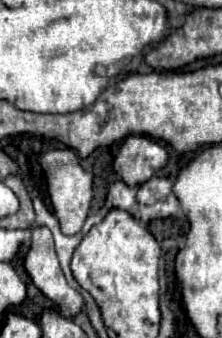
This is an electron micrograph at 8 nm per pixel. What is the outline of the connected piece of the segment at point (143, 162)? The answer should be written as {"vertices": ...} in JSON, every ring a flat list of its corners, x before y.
{"vertices":[[128,136,120,148,120,154,114,162,114,170,120,172,122,180,136,188,138,184,150,180,158,168,164,168,168,162,168,152,162,144,152,138]]}

